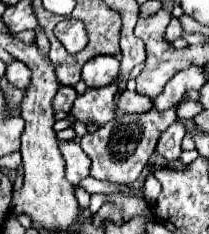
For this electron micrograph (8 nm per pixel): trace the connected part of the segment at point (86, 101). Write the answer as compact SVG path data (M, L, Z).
M121 76L115 80L115 84L109 84L103 88L89 88L85 94L77 96L71 108L71 114L81 122L97 122L103 126L115 116L113 96L119 82L121 82Z

